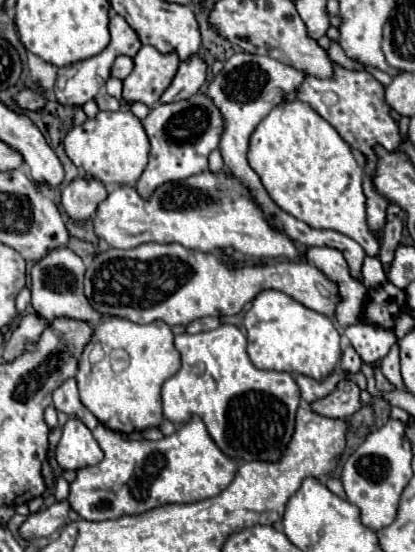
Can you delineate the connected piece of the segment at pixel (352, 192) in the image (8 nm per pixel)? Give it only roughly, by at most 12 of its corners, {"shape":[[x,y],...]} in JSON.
{"shape":[[283,101],[247,161],[271,199],[315,229],[379,241],[363,169],[309,103]]}

